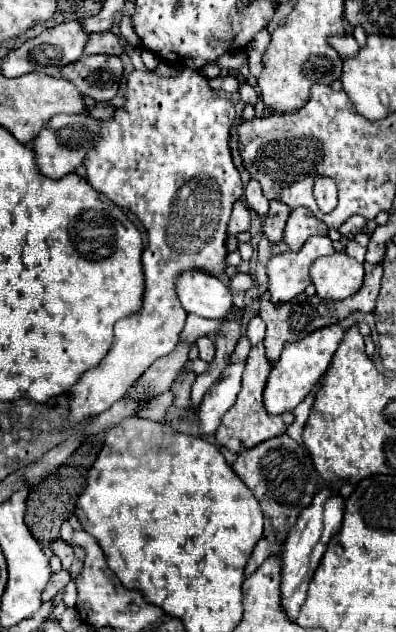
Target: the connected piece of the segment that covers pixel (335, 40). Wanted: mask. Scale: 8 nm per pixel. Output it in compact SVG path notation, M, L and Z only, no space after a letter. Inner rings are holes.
M346 31L344 35L334 35L334 37L330 37L330 43L332 43L332 47L334 47L342 57L352 57L352 55L358 53L358 43L356 43L356 39L352 37L350 31Z

